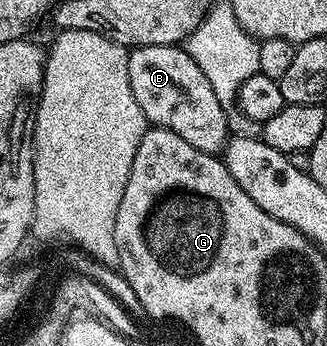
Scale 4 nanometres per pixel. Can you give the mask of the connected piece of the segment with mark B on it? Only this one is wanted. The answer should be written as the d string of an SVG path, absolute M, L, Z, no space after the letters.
M177 45L138 46L128 54L128 74L130 75L130 91L134 91L134 99L138 107L142 107L142 115L149 126L157 129L169 129L174 135L182 135L190 147L198 147L198 151L219 154L230 140L230 117L227 117L226 106L218 101L210 82L199 70L198 64L190 57L184 47Z

